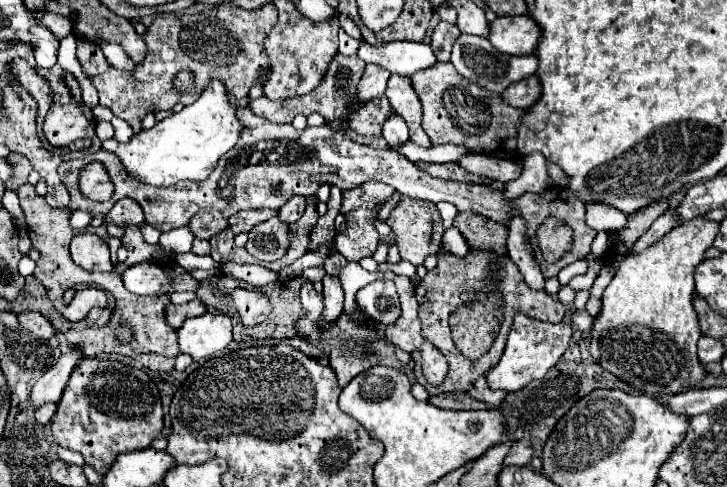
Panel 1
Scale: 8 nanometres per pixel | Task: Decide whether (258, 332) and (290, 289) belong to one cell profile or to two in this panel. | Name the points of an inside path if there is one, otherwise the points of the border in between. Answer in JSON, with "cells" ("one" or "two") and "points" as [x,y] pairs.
{"cells":"one","points":[[263,328]]}

